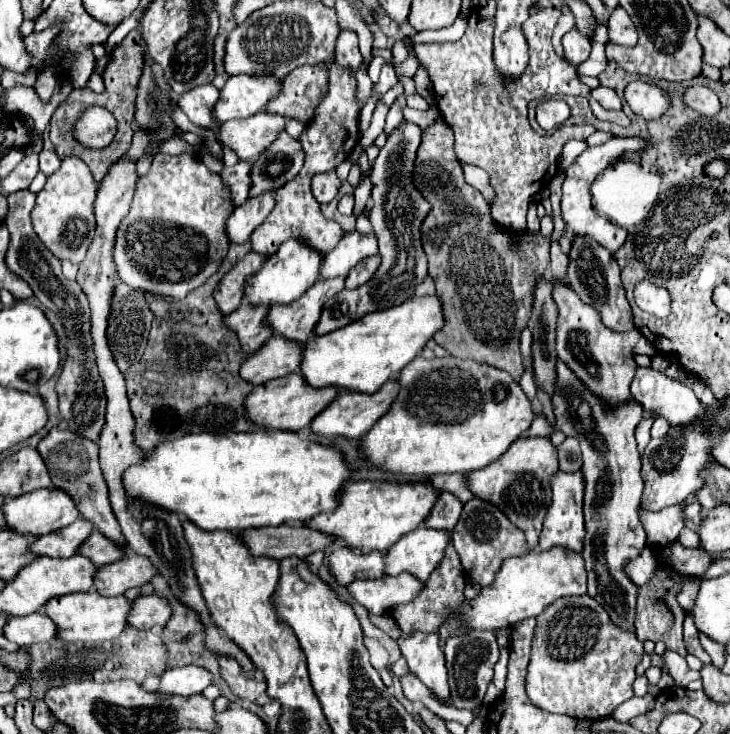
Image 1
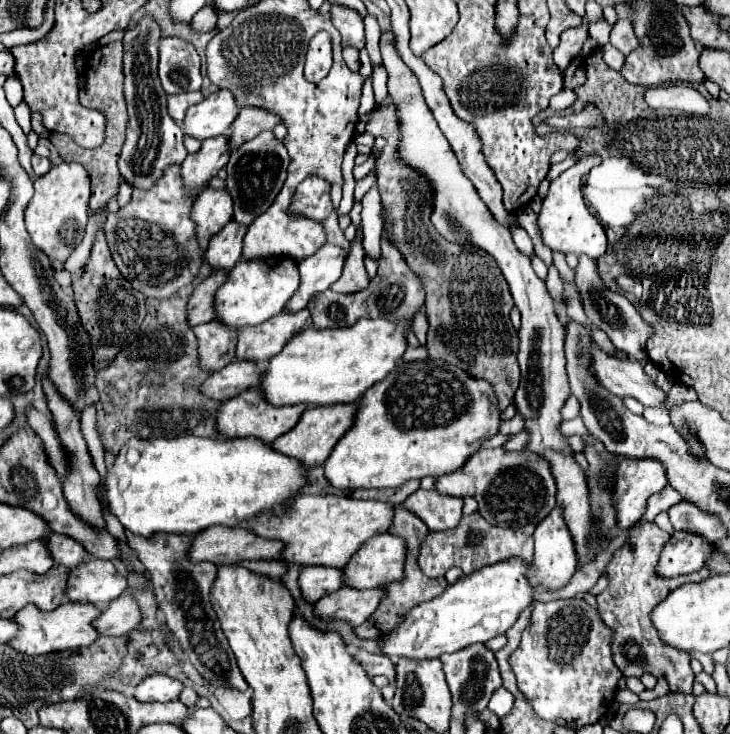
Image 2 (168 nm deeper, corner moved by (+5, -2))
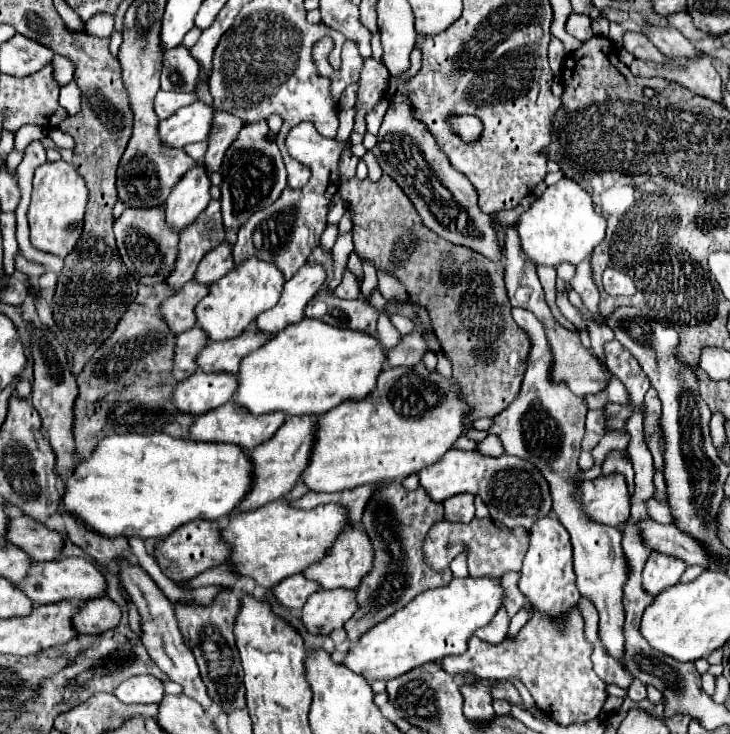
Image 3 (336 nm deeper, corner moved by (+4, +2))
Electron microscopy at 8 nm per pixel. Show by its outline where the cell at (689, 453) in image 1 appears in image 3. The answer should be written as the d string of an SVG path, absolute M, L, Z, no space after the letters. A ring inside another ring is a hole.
M600 475L574 489L582 511L590 521L618 527L630 517L630 495L622 475Z

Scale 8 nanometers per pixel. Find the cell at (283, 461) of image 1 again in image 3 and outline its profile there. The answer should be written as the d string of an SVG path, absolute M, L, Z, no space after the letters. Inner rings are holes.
M122 433L110 435L94 447L92 455L80 461L74 475L66 481L62 495L64 511L74 515L82 525L102 537L140 537L140 539L164 539L190 519L218 521L234 511L234 507L250 491L252 467L250 459L240 447L226 443L194 443L190 439L174 439L166 433L138 435Z

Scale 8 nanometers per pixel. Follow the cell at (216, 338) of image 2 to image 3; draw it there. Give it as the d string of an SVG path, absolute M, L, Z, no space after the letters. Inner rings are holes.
M192 327L190 331L178 335L176 349L174 349L174 369L172 369L172 375L178 381L190 377L198 369L194 359L206 343L208 343L208 339L206 339L206 335L202 335L202 331L198 331L198 327Z

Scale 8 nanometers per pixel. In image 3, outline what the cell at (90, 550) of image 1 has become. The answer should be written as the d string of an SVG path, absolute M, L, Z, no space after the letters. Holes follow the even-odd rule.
M20 515L8 521L4 541L26 551L30 561L52 561L62 553L64 535L26 515Z

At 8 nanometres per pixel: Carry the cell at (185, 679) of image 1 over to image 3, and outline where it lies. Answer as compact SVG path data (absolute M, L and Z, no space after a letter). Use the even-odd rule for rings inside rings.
M136 675L132 679L122 681L114 689L114 695L126 705L130 705L130 703L142 703L142 705L160 703L162 693L164 693L162 681L152 675Z

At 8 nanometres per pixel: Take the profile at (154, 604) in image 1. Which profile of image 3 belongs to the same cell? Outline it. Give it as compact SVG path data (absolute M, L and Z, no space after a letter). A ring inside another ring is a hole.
M98 595L94 599L86 599L80 605L80 611L74 613L72 617L72 627L78 633L100 635L110 627L118 627L118 619L120 619L120 607L114 601Z

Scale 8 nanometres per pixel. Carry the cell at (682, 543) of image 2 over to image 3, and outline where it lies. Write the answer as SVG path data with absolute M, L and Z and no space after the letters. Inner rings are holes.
M652 553L642 571L642 589L650 595L658 595L662 589L676 585L686 567L680 559L666 559L666 555Z

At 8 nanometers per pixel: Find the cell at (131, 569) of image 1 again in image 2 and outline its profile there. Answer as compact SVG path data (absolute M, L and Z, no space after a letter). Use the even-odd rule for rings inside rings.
M91 559L69 573L69 591L71 601L95 603L99 607L111 603L127 589L127 579L117 571L113 561Z

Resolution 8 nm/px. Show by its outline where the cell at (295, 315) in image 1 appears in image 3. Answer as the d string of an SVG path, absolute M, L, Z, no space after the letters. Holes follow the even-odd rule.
M246 331L234 339L222 343L208 343L196 357L198 369L206 373L232 373L238 371L238 359L256 351L272 335L260 335L260 331Z

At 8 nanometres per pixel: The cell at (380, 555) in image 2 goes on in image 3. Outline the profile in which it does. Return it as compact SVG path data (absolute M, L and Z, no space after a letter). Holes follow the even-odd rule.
M348 527L336 537L332 547L326 551L326 555L320 561L306 567L302 571L302 575L310 581L316 581L322 589L340 589L340 587L354 589L362 581L362 575L366 575L366 571L370 571L372 557L374 557L374 551L370 547L370 539L368 539L366 531L362 531L362 527Z

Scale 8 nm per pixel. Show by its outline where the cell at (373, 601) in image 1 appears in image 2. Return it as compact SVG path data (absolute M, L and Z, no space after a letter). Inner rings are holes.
M343 585L331 595L325 595L315 603L315 613L323 619L345 619L349 623L361 625L367 621L375 609L379 607L381 599L385 599L385 589L355 589Z

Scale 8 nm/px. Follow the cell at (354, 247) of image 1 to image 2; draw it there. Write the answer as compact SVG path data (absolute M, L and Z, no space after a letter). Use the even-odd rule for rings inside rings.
M327 243L317 253L313 253L305 261L301 261L299 263L301 285L299 285L297 293L285 305L285 311L295 313L295 311L307 307L307 303L309 303L309 299L313 299L313 295L329 289L329 285L341 277L345 259L347 259L347 251L343 247Z

